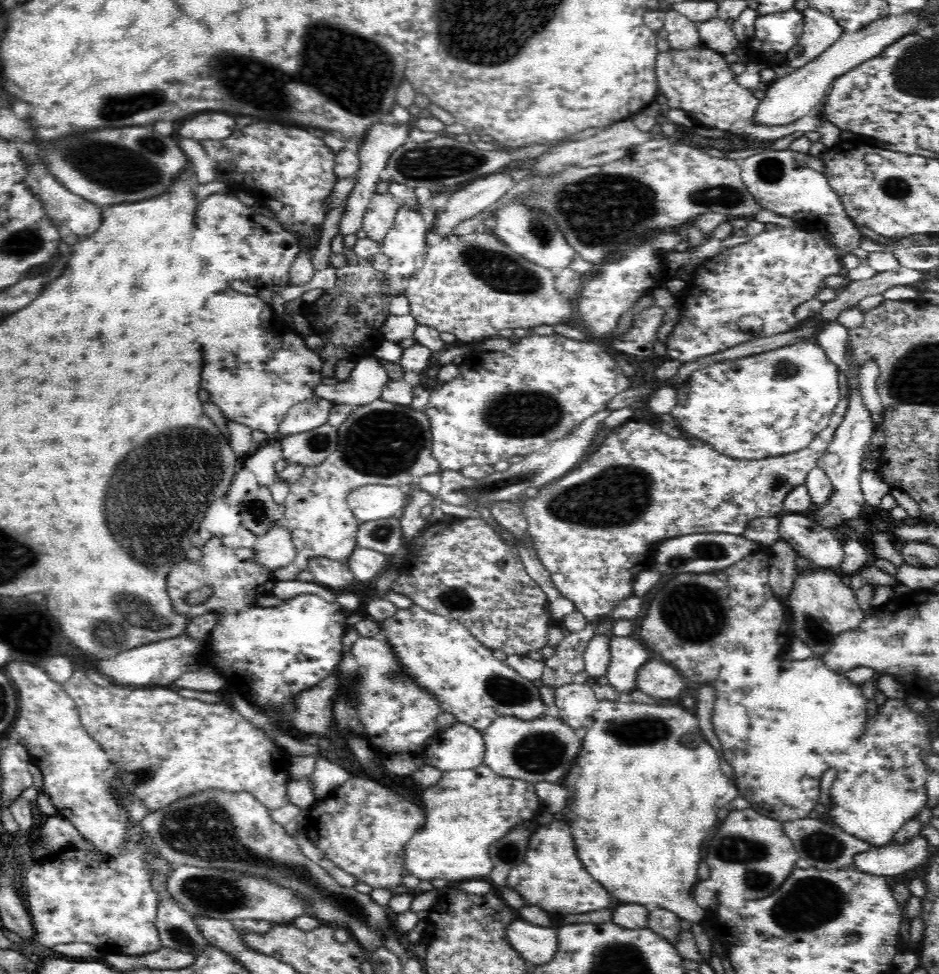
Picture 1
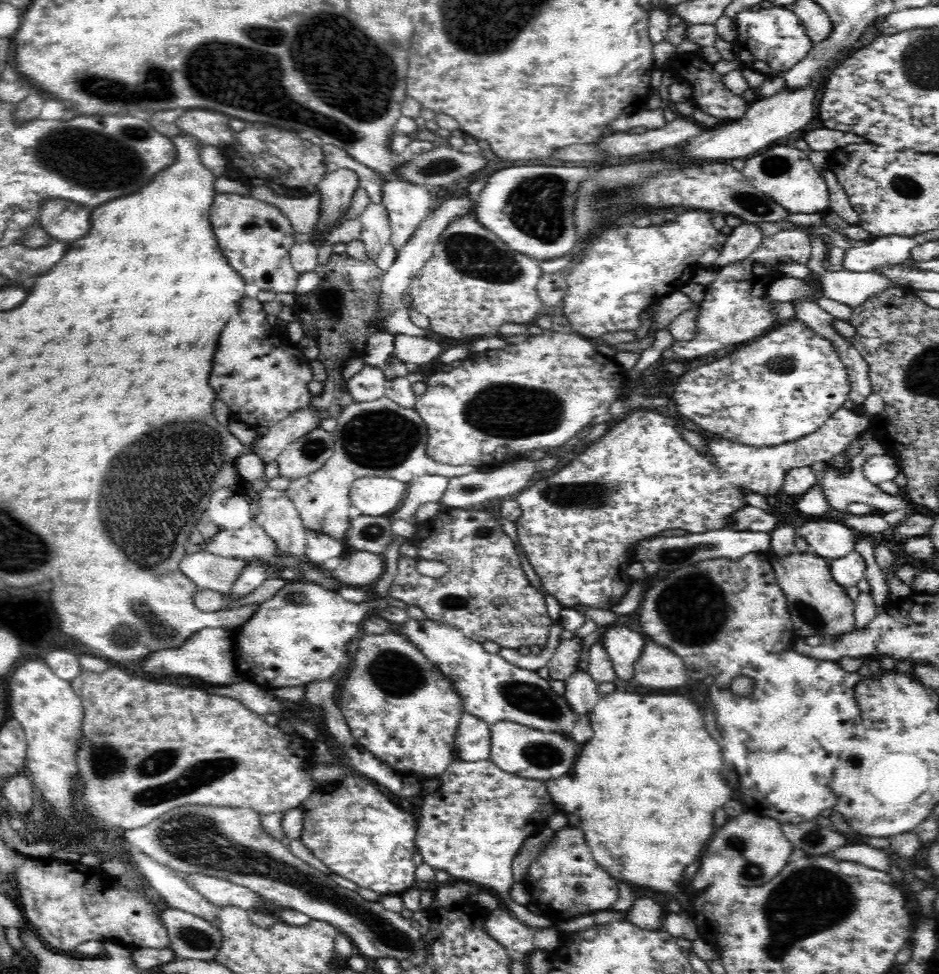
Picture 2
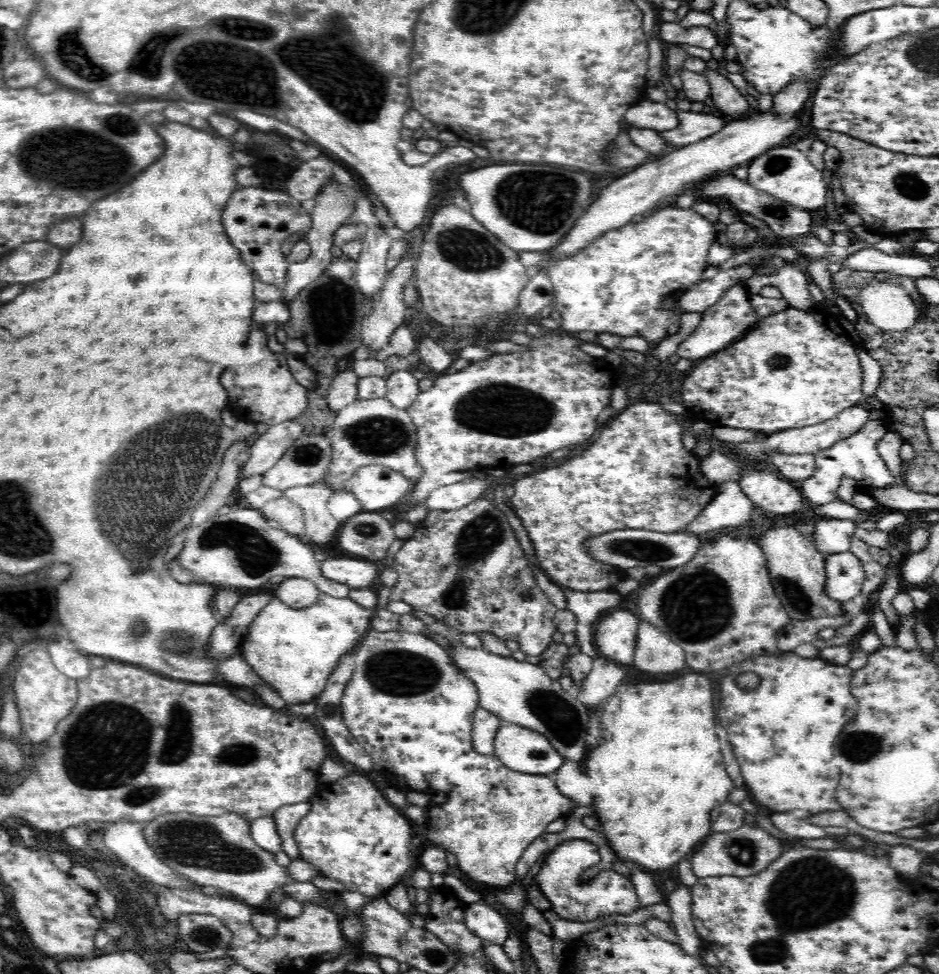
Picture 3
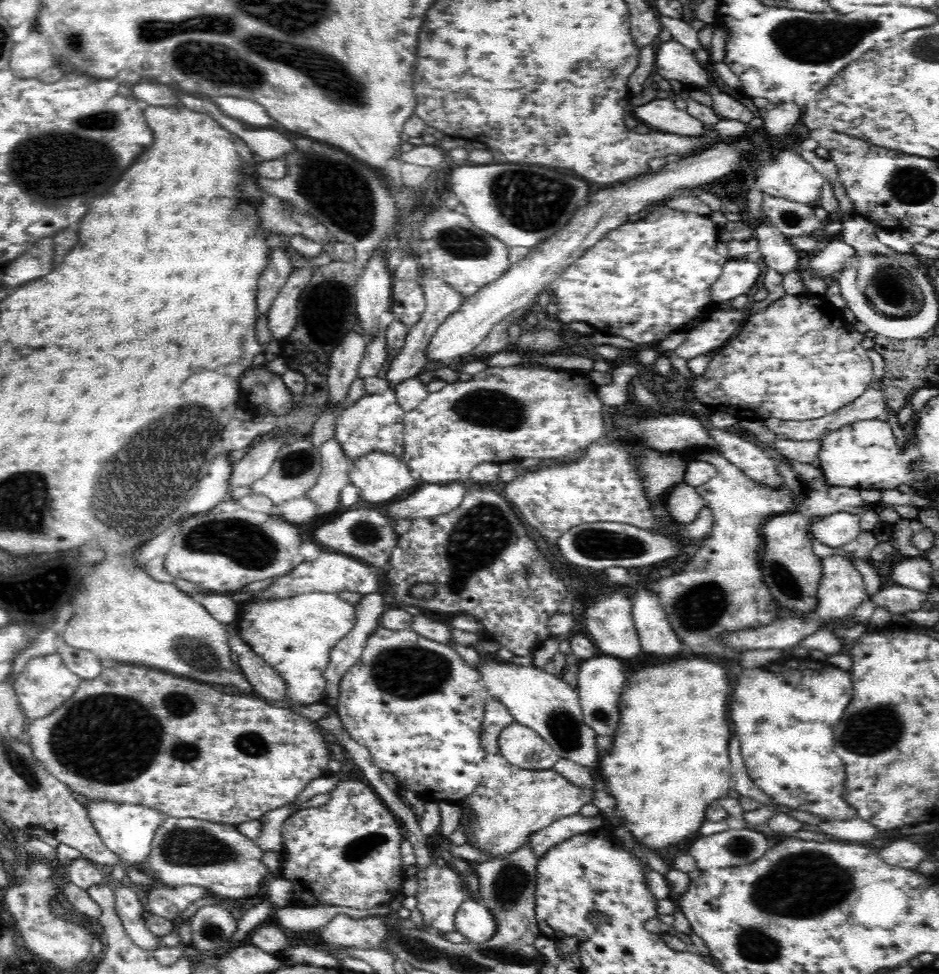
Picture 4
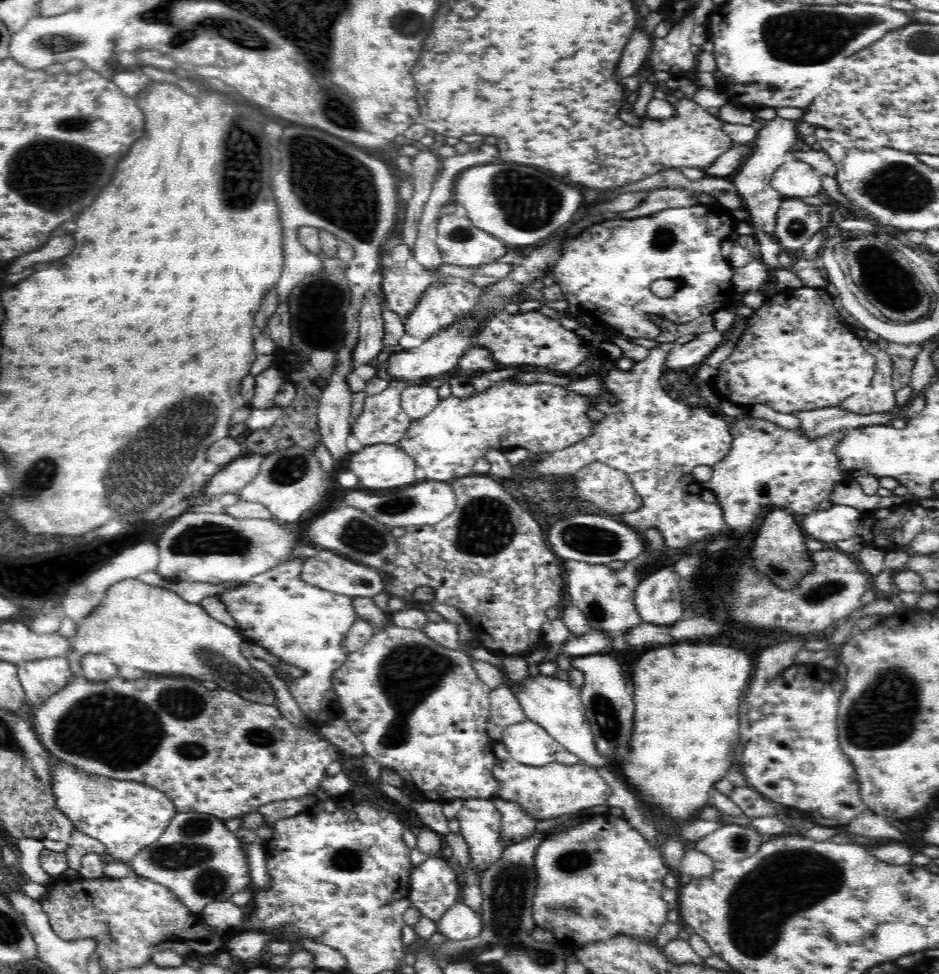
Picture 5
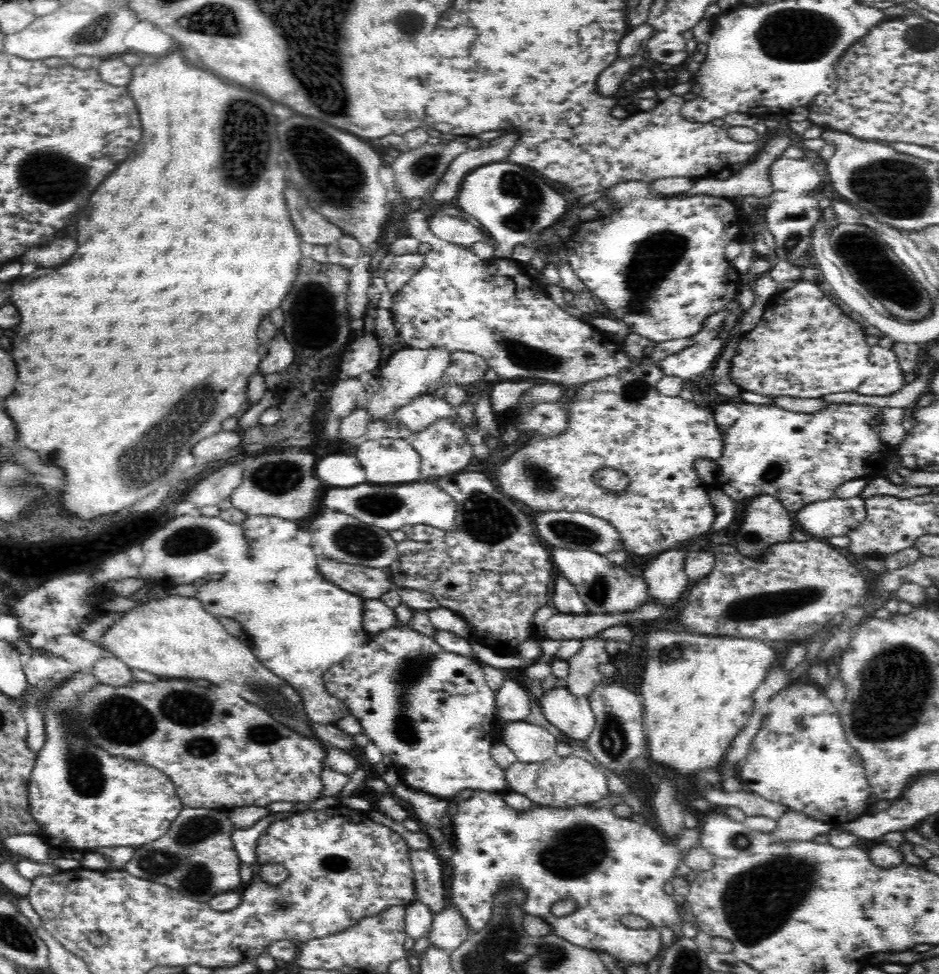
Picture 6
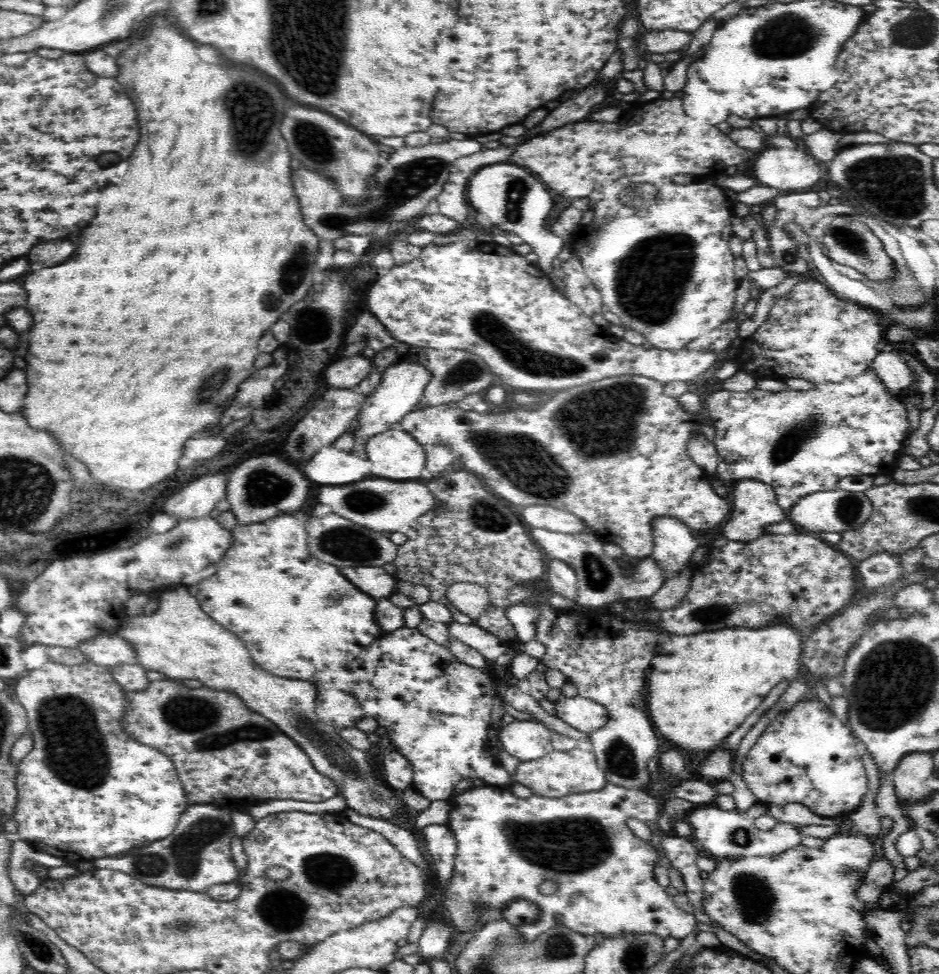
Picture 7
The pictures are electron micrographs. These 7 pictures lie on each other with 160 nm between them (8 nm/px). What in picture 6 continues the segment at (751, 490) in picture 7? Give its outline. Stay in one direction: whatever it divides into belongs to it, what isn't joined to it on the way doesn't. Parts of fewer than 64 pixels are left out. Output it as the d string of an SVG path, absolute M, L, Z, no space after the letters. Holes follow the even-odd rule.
M759 494L748 500L742 524L736 527L733 544L743 555L759 559L766 547L792 541L790 537L794 530L794 520L790 518L790 511L784 508L782 502L772 495Z

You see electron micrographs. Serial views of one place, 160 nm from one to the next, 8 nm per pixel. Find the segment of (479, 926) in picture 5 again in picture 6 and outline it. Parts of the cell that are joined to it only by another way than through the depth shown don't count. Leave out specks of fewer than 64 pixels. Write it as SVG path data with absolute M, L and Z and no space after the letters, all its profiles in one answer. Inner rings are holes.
M453 907L436 913L427 937L431 946L442 950L456 950L470 934L462 914Z

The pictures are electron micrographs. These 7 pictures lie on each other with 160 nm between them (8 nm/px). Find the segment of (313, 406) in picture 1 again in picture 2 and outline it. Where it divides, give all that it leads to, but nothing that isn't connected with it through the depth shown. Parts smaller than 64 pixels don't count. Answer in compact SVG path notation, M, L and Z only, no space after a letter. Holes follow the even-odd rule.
M306 406L271 426L266 436L255 440L250 452L263 458L265 464L276 461L280 453L298 438L318 428L318 410Z

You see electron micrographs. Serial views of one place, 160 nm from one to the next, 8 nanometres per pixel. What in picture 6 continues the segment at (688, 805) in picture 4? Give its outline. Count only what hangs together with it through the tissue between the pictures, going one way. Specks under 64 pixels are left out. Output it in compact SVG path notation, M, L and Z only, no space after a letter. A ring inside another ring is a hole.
M654 630L645 635L646 666L641 678L640 694L644 698L644 726L650 748L650 758L684 776L696 776L704 768L720 768L726 750L736 736L748 724L754 710L753 694L776 668L778 650L756 638L728 638L728 636L704 636L688 632Z

